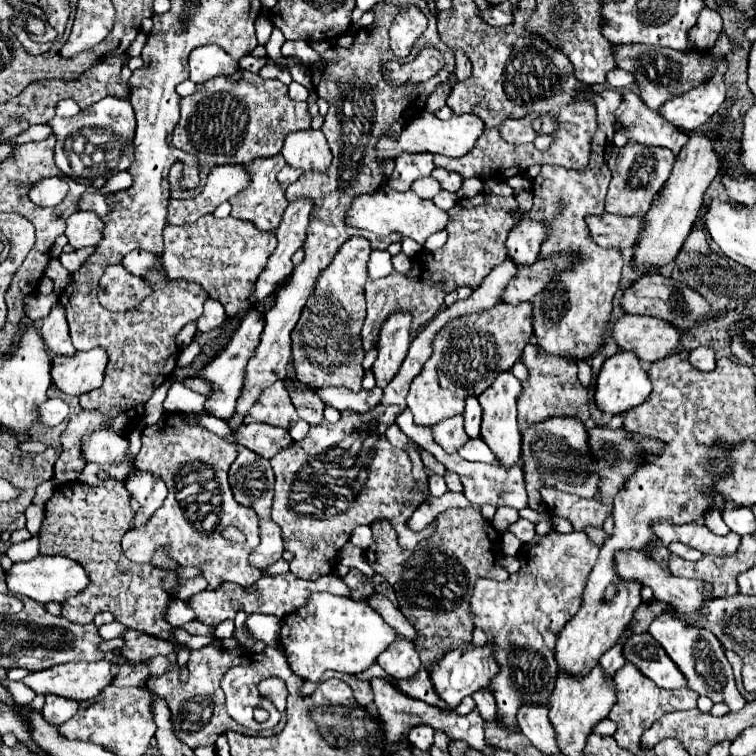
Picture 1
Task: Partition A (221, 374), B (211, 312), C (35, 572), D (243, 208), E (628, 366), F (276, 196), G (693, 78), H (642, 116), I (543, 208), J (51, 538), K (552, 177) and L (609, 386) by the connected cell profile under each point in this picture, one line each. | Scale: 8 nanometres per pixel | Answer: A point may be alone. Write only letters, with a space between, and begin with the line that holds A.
A
B
C
D F
E L
G
H
I K
J

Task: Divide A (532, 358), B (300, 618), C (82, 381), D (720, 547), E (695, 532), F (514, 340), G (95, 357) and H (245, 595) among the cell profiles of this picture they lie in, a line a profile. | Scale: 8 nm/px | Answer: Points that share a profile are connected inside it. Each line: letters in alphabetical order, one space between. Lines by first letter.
A
B
C G
D E
F
H

